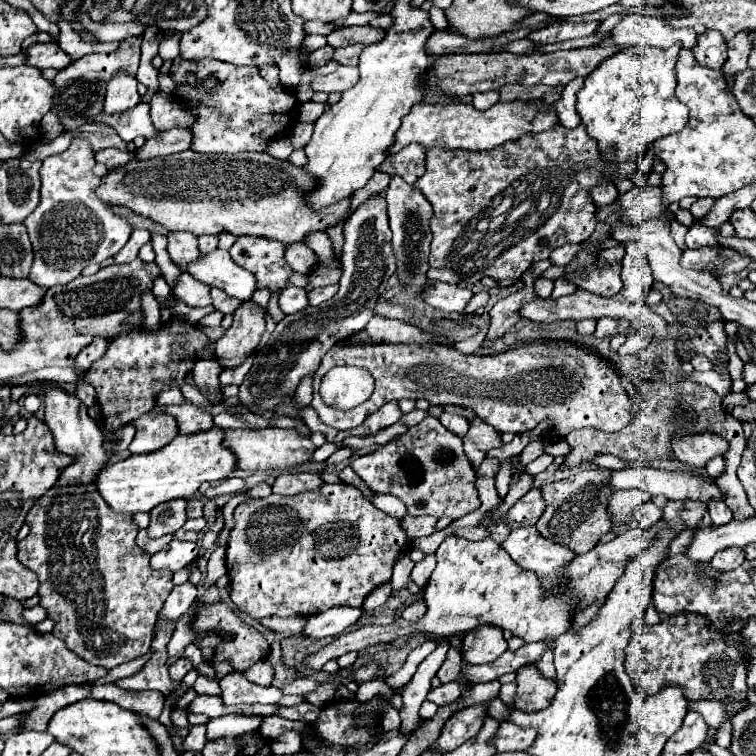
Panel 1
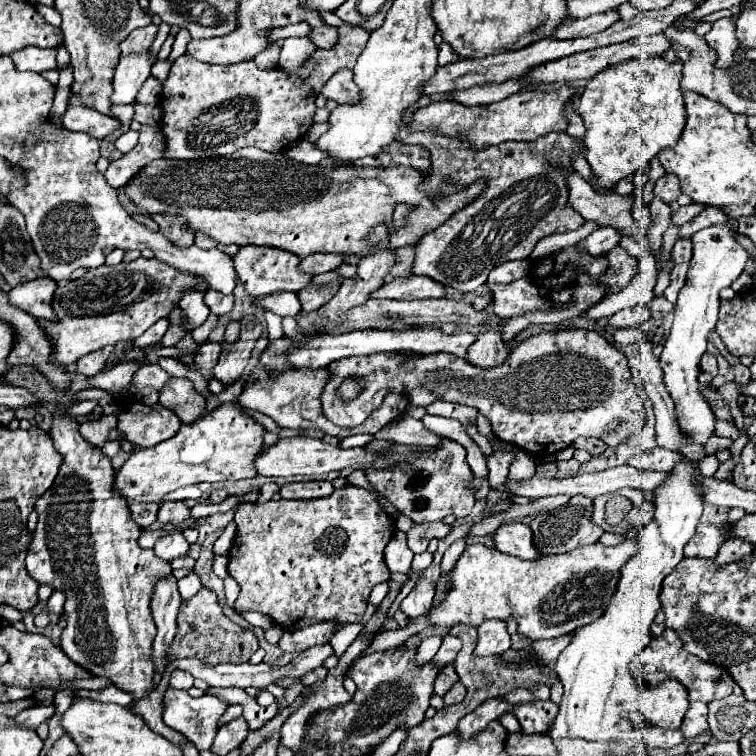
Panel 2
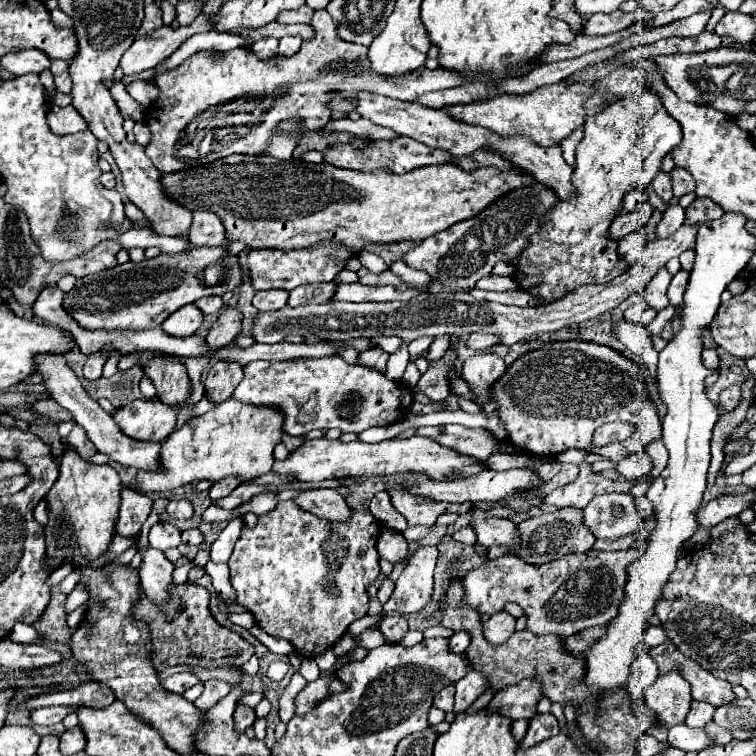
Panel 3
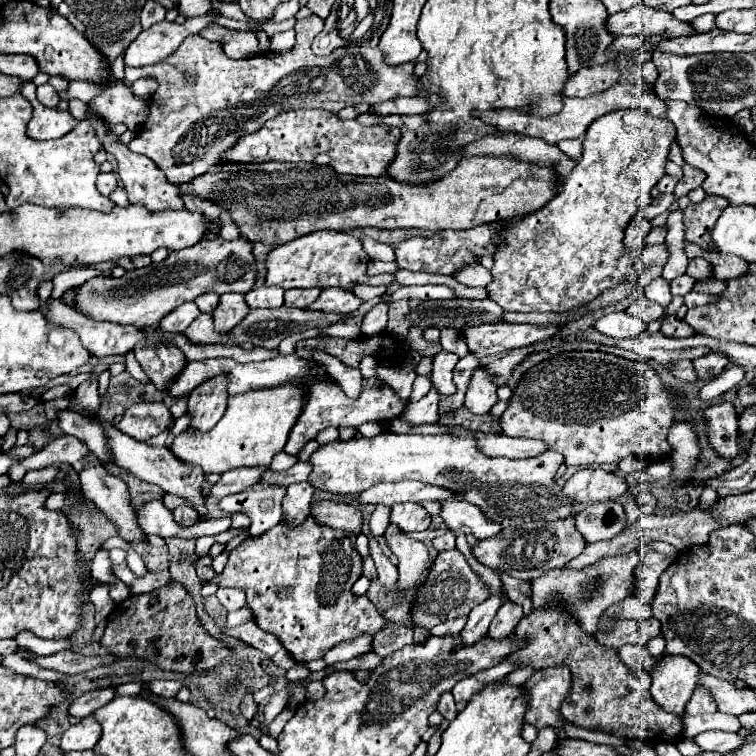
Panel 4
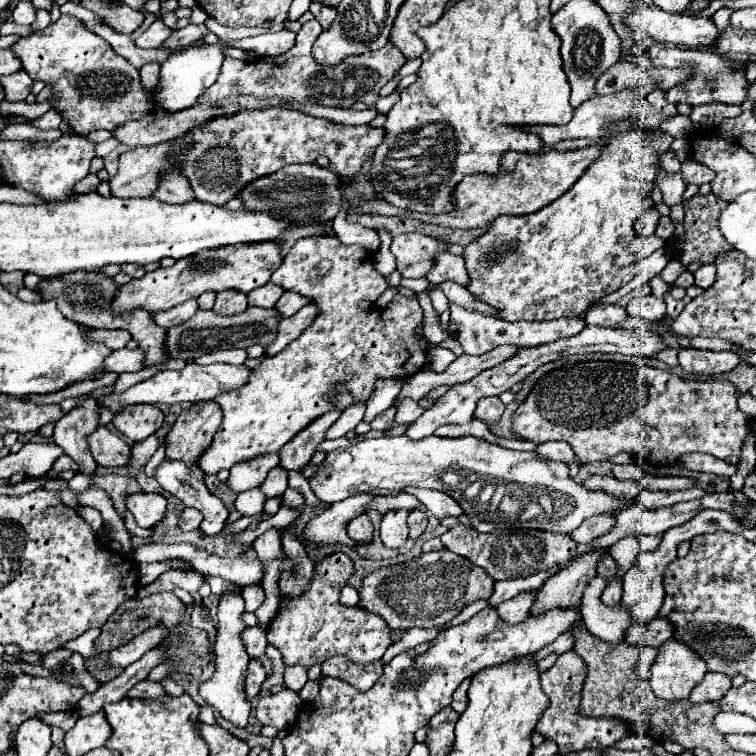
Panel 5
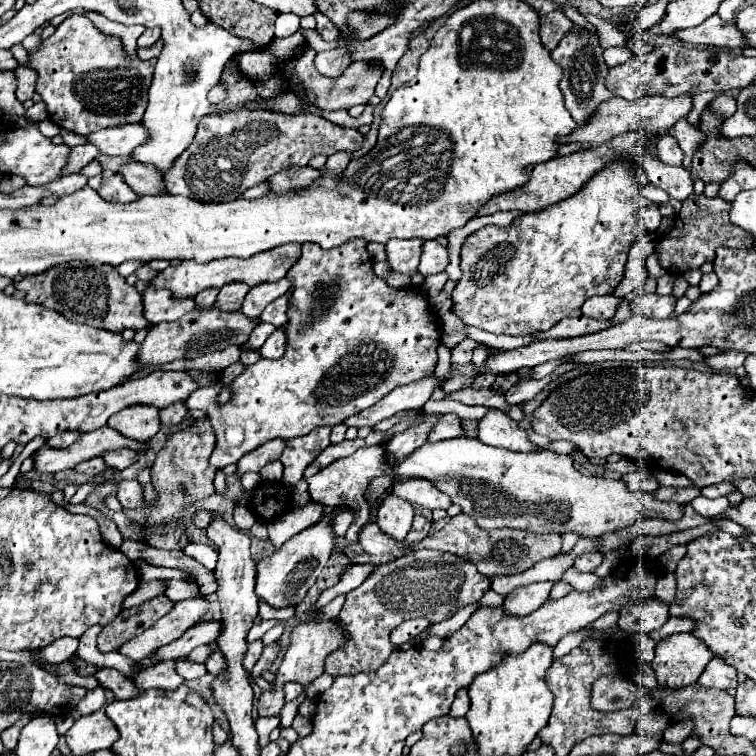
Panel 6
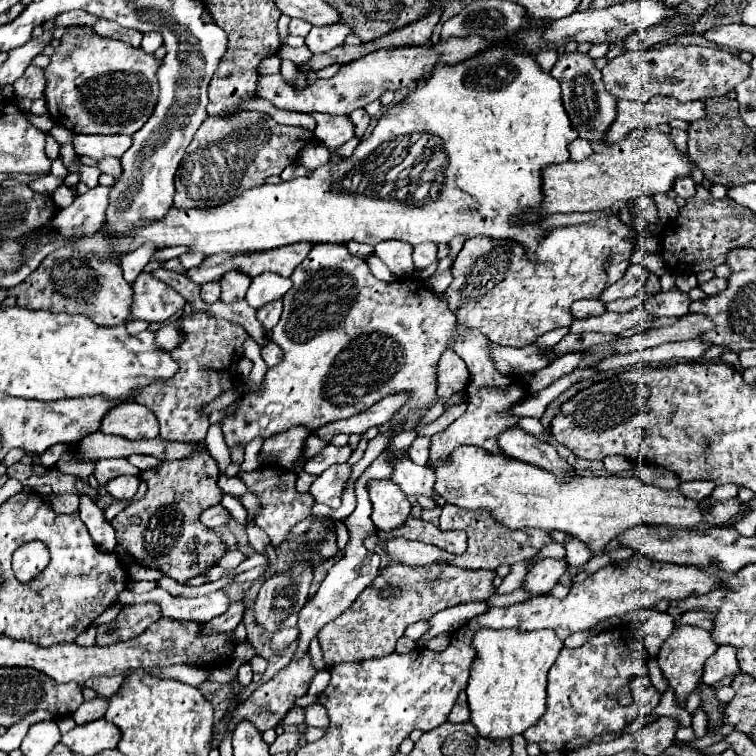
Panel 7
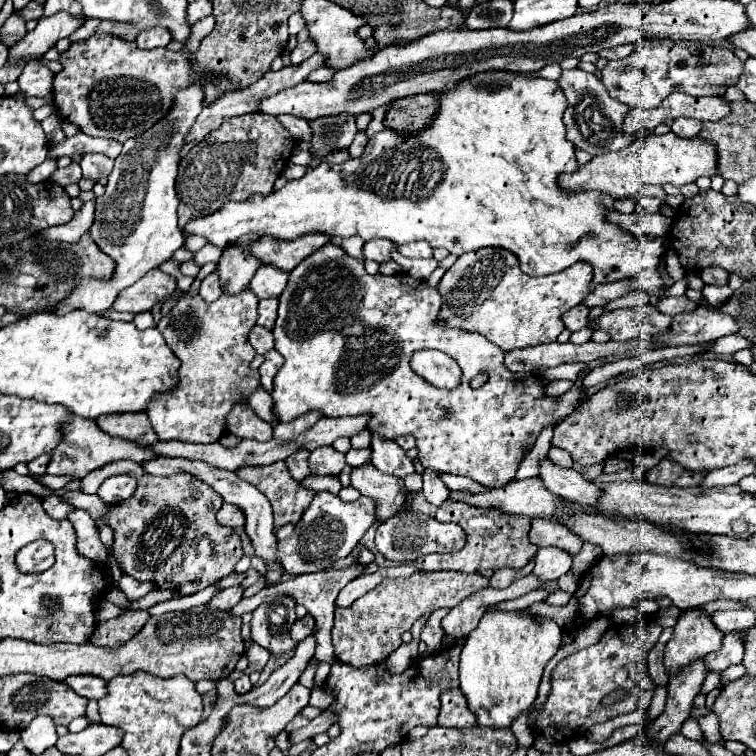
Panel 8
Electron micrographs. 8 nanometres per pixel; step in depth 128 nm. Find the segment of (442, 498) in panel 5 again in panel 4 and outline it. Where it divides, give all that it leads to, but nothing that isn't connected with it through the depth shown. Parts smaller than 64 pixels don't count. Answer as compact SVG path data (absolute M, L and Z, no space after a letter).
M442 500L440 516L450 530L462 530L466 534L474 534L478 540L496 536L500 532L500 524L486 520L482 510L470 502L462 500Z

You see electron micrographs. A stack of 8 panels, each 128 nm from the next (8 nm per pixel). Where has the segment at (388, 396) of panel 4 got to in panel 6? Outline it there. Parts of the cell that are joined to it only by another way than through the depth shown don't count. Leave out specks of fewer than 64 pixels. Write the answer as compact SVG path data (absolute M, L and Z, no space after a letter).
M314 428L310 434L288 442L288 446L280 458L280 462L284 464L284 476L282 476L284 484L288 484L290 488L294 488L298 484L304 468L308 464L312 464L314 458L326 446L330 446L330 430L332 428Z

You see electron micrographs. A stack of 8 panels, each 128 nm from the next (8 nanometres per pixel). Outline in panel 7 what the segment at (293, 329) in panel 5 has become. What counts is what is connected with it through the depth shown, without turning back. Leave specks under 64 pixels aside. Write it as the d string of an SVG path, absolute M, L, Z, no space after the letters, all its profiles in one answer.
M268 342L268 346L262 348L262 358L264 358L268 368L274 368L282 360L282 352L274 342Z

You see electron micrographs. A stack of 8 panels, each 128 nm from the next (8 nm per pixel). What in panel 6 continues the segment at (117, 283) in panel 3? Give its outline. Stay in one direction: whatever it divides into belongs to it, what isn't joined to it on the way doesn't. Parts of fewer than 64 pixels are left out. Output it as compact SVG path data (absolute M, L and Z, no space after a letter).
M284 244L280 248L260 252L260 256L252 256L248 260L228 258L228 260L212 260L208 264L186 260L178 266L168 266L164 272L158 274L156 280L152 280L152 284L172 290L172 294L178 298L192 298L206 288L222 288L228 282L246 282L248 286L256 286L262 282L276 282L286 276L286 272L296 264L298 258L300 258L300 244Z

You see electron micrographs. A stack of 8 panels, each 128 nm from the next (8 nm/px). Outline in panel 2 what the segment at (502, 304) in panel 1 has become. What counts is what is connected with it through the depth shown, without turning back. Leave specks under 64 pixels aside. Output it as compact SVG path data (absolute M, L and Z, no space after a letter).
M482 332L482 334L478 334L476 344L472 344L472 348L468 348L466 360L480 368L496 368L496 366L504 364L508 354L510 352L508 352L506 344L500 340L500 336L496 336L496 332Z

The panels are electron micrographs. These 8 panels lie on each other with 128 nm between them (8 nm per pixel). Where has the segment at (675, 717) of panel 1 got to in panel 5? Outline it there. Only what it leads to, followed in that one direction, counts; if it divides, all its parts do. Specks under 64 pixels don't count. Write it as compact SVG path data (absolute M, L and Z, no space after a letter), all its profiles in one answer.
M674 638L658 648L652 664L650 686L656 696L666 700L682 700L704 678L706 662L684 642Z

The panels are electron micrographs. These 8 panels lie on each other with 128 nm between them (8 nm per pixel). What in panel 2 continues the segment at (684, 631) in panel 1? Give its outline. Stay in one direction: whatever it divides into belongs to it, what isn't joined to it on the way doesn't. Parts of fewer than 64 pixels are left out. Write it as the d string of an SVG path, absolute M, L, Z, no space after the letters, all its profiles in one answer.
M666 630L660 638L652 638L648 648L644 648L636 662L640 662L644 674L646 674L646 682L650 686L666 680L666 678L676 678L680 680L686 688L688 688L688 694L690 694L690 700L700 700L700 702L712 702L712 700L720 700L720 698L726 698L732 694L736 682L716 664L704 664L700 658L684 652L678 636L674 630Z

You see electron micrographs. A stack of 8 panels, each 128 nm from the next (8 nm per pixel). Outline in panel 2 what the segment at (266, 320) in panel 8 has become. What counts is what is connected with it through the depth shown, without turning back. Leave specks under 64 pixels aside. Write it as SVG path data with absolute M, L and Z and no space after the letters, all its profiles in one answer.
M308 284L306 288L298 290L298 298L300 298L300 304L302 304L302 312L314 312L314 310L318 310L336 292L338 292L338 286L336 284L326 284L326 286Z

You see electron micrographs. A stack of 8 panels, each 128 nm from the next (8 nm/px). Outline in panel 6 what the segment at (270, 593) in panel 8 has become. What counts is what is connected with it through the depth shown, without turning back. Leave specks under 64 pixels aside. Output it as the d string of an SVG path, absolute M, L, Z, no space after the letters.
M204 620L196 626L192 626L180 640L174 640L172 644L158 648L154 660L174 660L174 658L186 656L196 646L214 642L220 636L220 632L222 632L222 620Z

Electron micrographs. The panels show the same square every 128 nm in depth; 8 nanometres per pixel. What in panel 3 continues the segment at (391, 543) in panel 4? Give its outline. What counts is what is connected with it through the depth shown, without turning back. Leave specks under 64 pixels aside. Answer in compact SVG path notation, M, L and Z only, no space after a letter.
M418 546L406 558L406 566L396 580L396 588L388 602L386 610L396 610L400 614L418 612L430 602L432 596L432 574L436 567L439 551L436 546Z

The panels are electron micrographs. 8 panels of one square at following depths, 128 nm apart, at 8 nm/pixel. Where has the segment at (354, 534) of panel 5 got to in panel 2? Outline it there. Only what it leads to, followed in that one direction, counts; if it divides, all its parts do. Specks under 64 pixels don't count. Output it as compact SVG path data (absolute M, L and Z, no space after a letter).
M296 482L280 488L280 496L286 500L314 500L324 498L334 492L330 482Z

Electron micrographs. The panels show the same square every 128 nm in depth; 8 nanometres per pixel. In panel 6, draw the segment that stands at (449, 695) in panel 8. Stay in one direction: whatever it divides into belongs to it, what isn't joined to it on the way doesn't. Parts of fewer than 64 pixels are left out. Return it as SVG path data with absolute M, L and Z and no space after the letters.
M462 688L460 692L456 692L456 700L454 700L454 704L452 704L450 714L452 714L454 718L460 718L460 716L466 716L468 708L470 708L470 700L468 700L468 694L466 694L466 688Z

